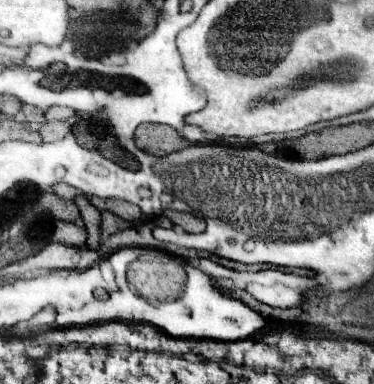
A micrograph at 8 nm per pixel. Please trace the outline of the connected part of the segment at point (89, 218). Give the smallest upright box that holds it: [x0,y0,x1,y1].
[76,196,100,250]

